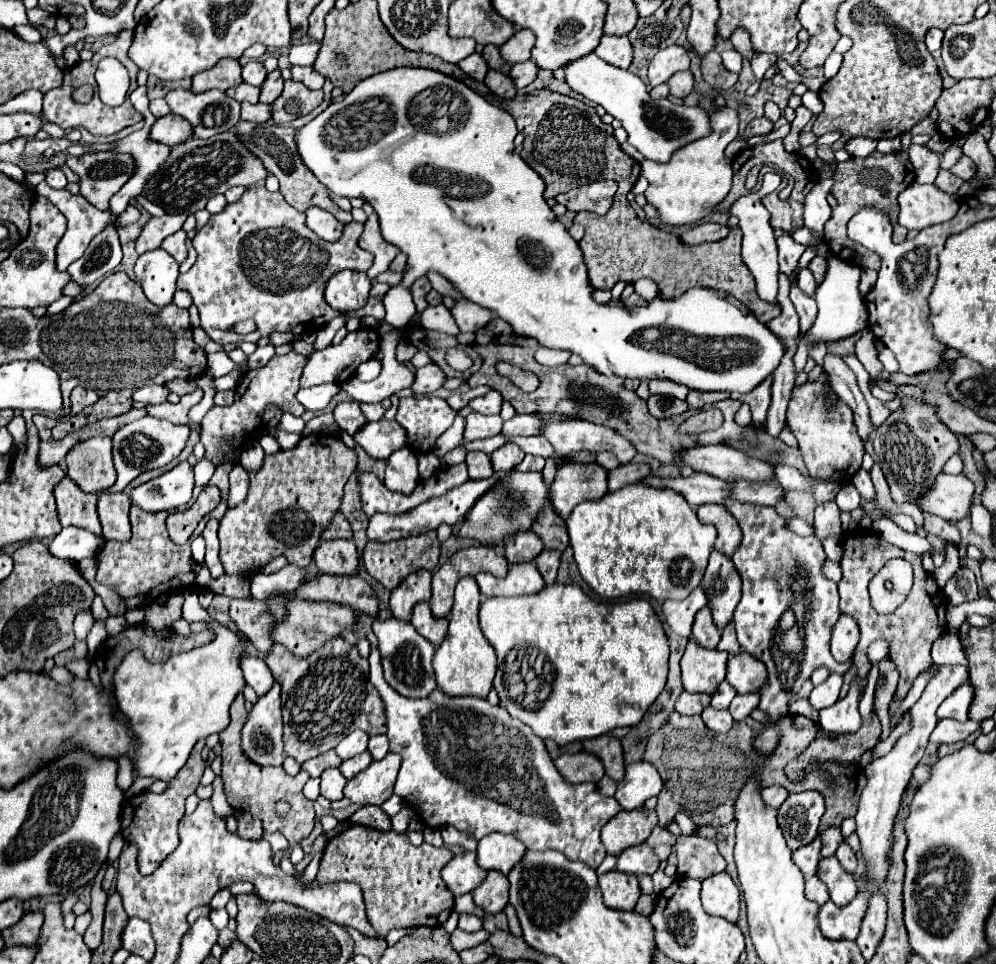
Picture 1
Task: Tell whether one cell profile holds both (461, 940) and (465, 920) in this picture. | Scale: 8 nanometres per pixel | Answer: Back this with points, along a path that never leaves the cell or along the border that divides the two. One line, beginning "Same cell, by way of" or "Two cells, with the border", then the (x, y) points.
Two cells, with the border (458, 928), (462, 931), (467, 931), (468, 933), (475, 933), (476, 931), (481, 931), (483, 928)

